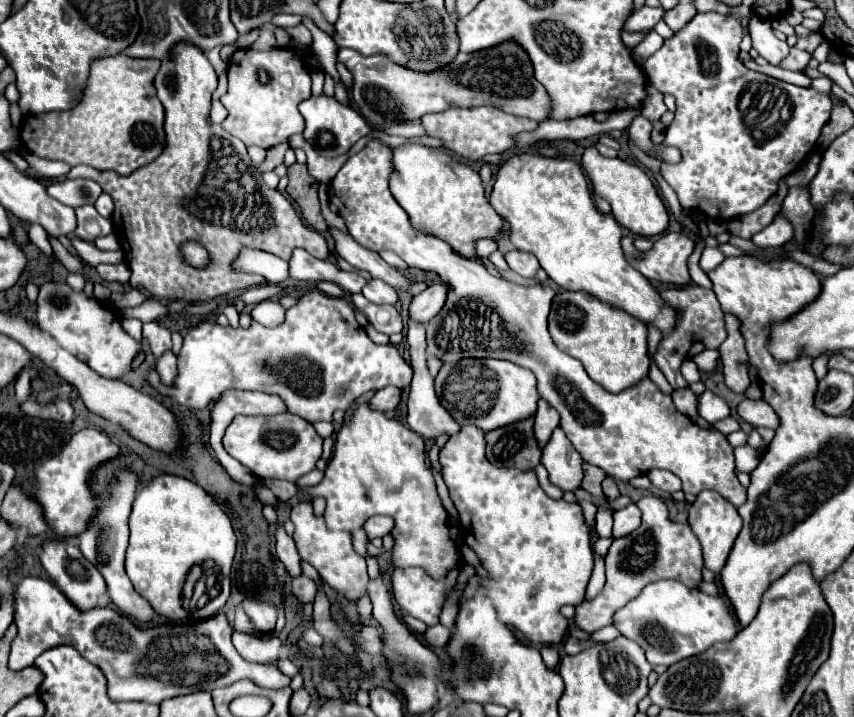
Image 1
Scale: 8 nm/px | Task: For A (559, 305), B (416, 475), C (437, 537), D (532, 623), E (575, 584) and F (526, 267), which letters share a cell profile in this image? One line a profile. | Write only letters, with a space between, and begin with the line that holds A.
A
B C
D E
F

